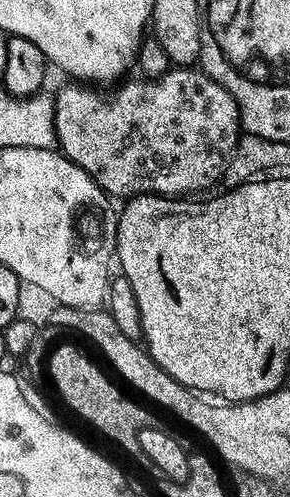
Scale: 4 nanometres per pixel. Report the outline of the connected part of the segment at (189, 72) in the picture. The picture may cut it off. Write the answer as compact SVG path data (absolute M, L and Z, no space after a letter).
M193 66L170 67L169 72L157 80L136 79L126 79L117 96L85 82L65 82L69 84L56 90L55 128L61 155L75 162L75 166L93 177L99 187L113 198L126 195L125 176L137 184L136 191L141 194L185 198L190 194L208 193L208 188L220 176L222 179L226 175L229 159L243 132L241 111L235 98L222 84Z

